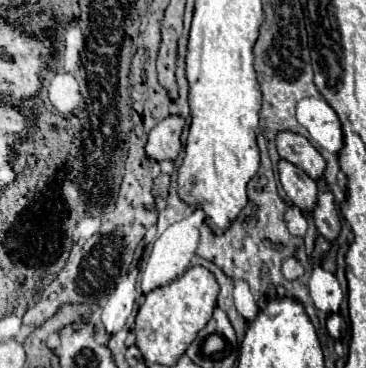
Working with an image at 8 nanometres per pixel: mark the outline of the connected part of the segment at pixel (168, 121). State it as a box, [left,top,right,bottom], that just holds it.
[146,115,186,161]

